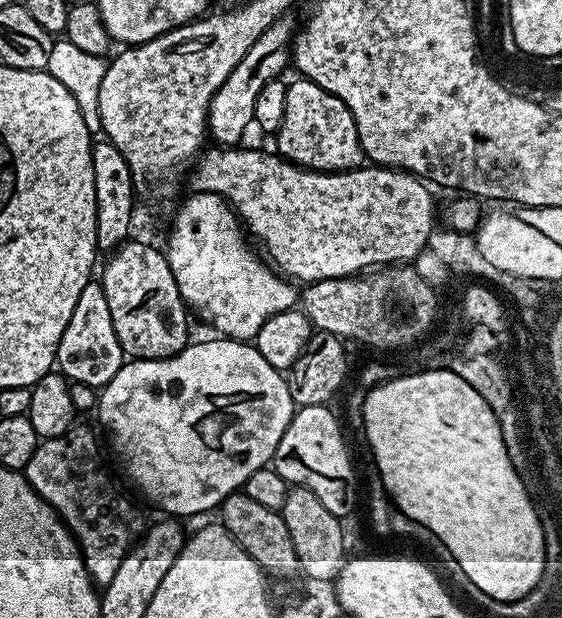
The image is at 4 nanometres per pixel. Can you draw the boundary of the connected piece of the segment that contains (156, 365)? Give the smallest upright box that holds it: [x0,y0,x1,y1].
[97,338,297,518]

